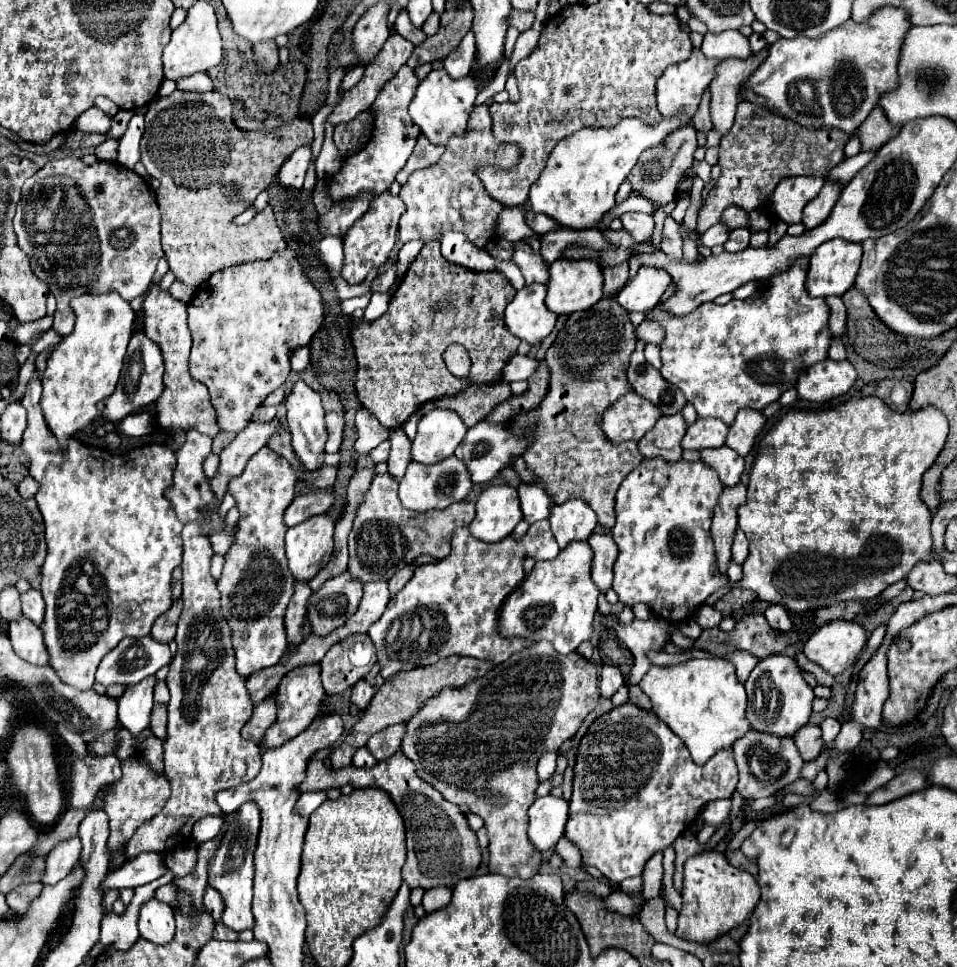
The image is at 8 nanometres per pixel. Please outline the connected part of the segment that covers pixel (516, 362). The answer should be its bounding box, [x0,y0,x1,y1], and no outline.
[503,354,539,382]

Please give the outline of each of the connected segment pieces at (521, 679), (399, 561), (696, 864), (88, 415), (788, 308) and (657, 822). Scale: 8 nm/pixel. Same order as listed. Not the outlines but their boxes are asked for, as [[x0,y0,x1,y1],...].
[[401,642,599,878],[349,474,475,580],[677,850,759,944],[41,292,135,452],[655,256,833,426],[565,702,737,882]]

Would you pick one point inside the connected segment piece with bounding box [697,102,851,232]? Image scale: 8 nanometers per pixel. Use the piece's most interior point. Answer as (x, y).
(762, 148)

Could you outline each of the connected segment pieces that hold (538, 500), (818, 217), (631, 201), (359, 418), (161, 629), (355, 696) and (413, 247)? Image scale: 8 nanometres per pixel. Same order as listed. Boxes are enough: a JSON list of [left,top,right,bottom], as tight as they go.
[[517,484,549,524],[803,178,841,230],[595,193,654,230],[355,408,389,454],[151,598,183,642],[351,680,375,710],[397,240,425,280]]

